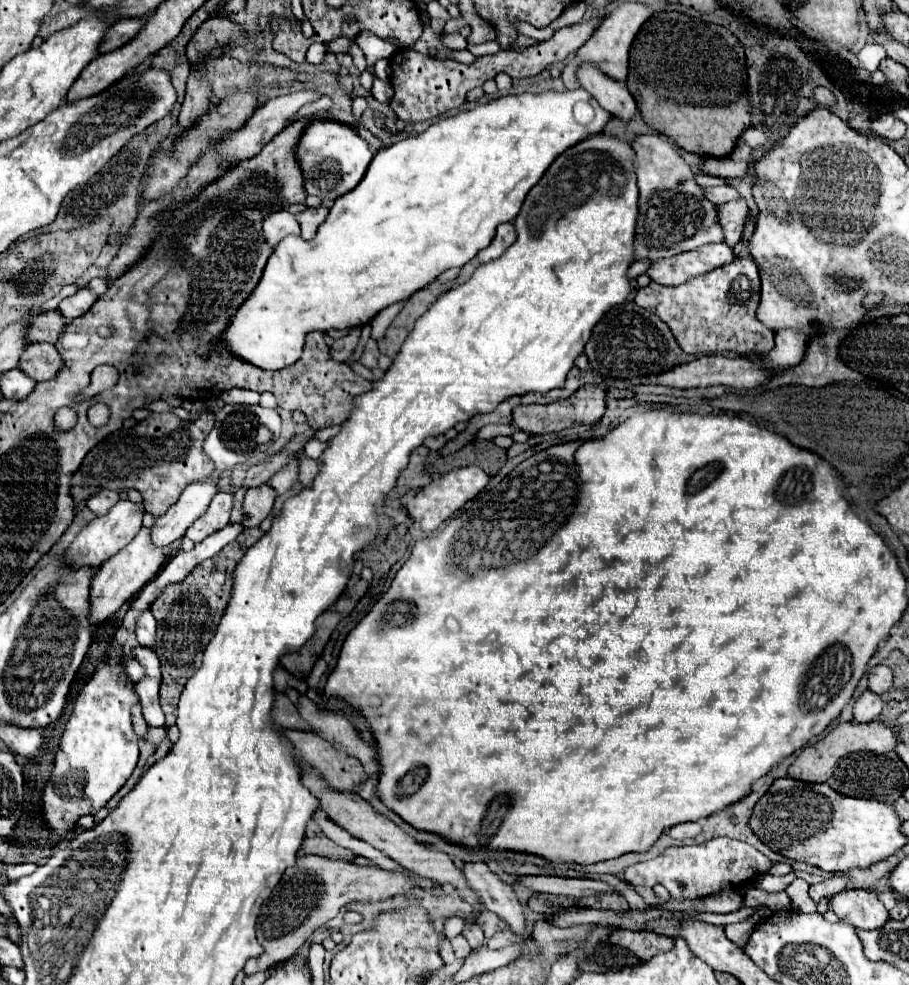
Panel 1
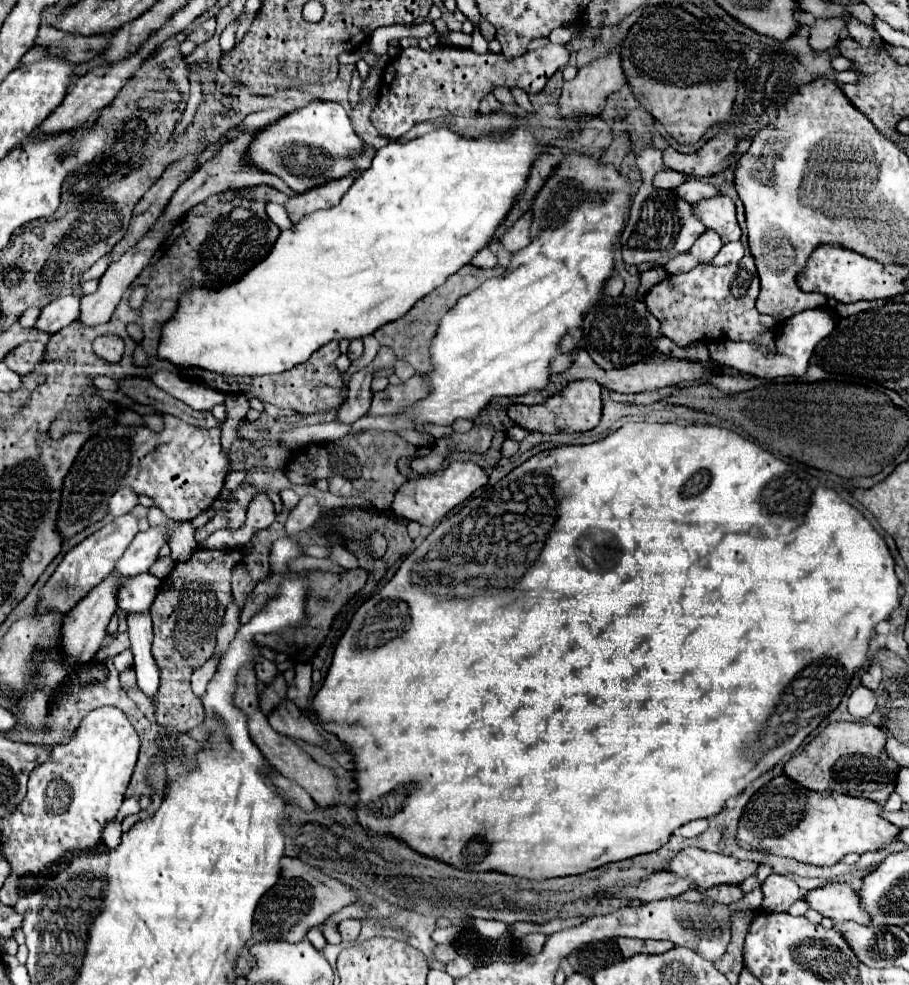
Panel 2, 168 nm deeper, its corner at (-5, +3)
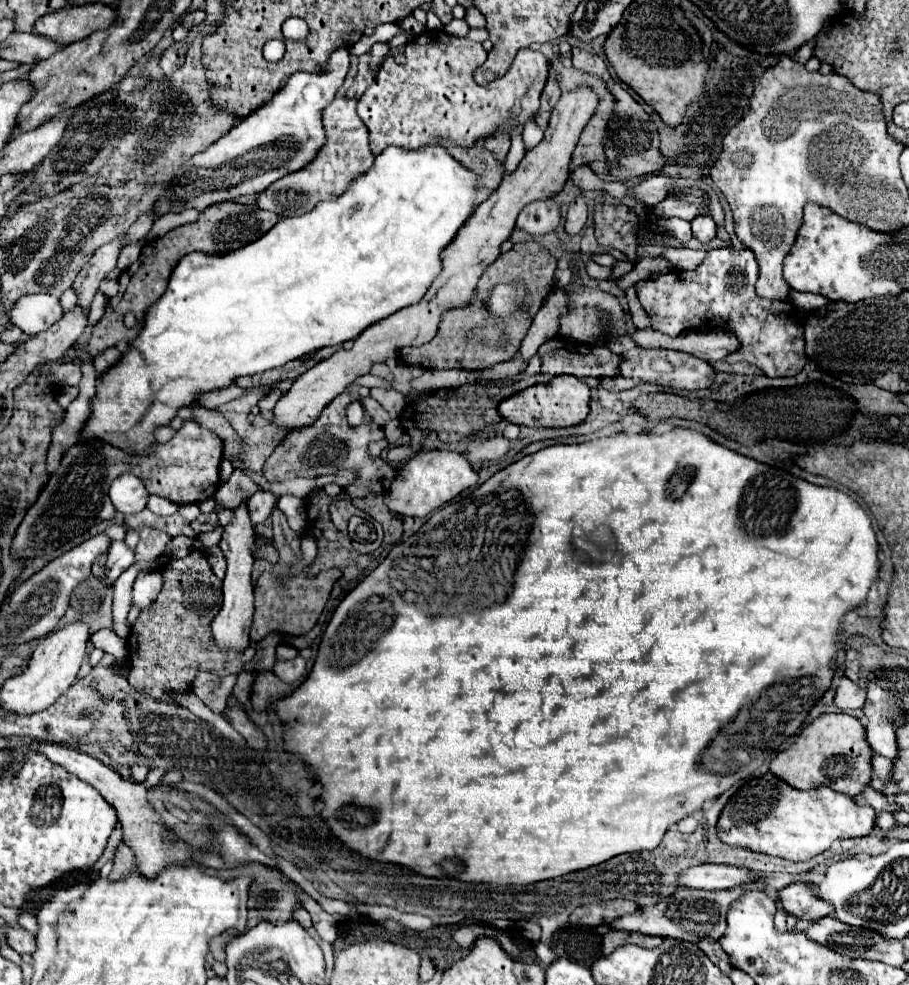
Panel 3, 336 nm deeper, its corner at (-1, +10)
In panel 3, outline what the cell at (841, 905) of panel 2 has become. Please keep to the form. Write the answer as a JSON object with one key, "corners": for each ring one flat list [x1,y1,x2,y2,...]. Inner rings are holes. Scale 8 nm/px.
{"corners":[[791,883,779,891,779,899,783,903,783,909,799,919,817,921,833,913,829,901,821,901,821,897,817,899,817,893,813,893,811,883]]}

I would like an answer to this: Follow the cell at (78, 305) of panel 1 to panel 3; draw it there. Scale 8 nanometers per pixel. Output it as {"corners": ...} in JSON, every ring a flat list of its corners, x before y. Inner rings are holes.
{"corners":[[23,295,11,309,11,321,27,335,49,329,63,317,61,301,53,295]]}

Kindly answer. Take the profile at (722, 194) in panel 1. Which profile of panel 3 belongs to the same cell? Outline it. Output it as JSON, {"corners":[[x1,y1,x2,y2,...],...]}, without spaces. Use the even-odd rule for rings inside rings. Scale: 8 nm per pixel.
{"corners":[[651,175,633,187,635,199,645,205,657,205,671,191,671,177,667,175]]}

